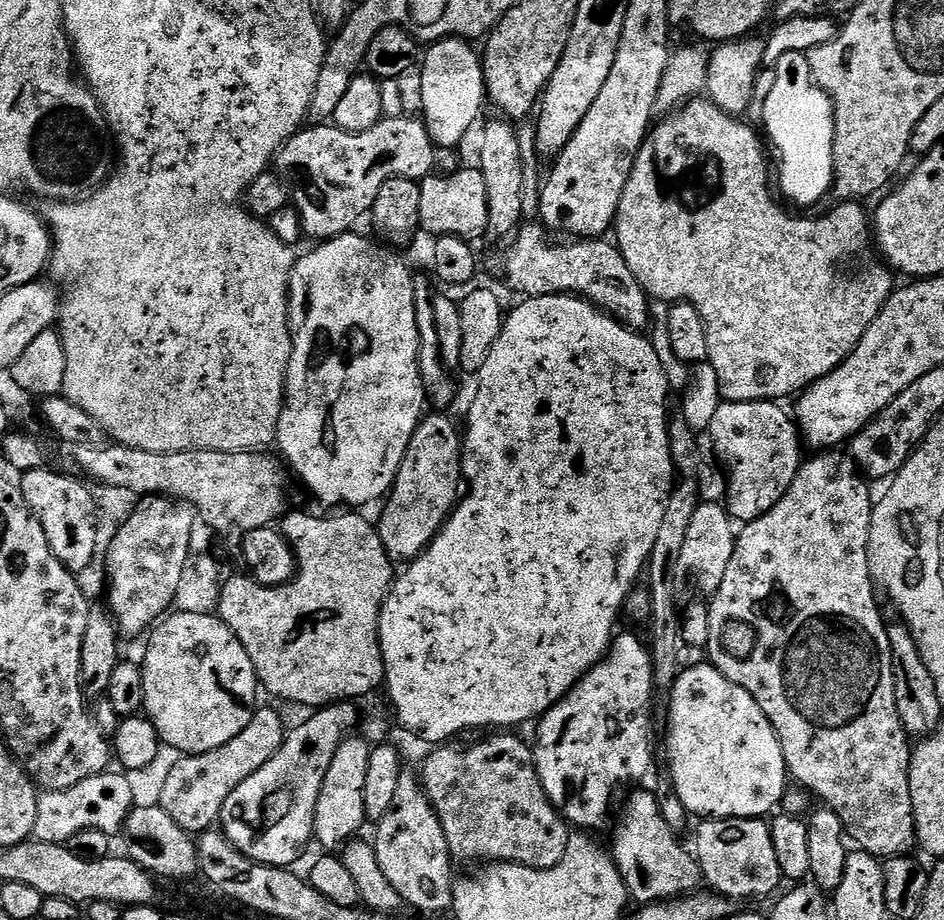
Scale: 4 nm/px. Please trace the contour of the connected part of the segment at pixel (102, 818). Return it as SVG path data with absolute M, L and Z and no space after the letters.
M115 771L91 776L78 782L78 786L70 786L66 790L41 791L38 818L34 822L32 836L47 844L67 845L68 840L82 830L97 828L109 834L116 834L116 831L119 833L127 822L133 802L127 775Z

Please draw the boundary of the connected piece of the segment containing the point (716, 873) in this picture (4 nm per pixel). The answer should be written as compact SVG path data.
M726 818L699 821L694 855L707 887L724 896L747 902L751 896L768 896L782 884L774 842L770 842L770 824L764 818Z

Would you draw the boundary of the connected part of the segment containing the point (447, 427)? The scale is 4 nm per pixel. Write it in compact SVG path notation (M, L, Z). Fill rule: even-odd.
M428 414L420 421L420 425L411 436L410 446L403 456L402 465L396 472L395 482L385 499L385 506L377 532L382 538L384 549L394 562L410 562L422 552L427 551L429 543L440 532L453 509L459 503L462 492L463 463L461 460L463 443L461 433L456 432L456 424L448 414Z

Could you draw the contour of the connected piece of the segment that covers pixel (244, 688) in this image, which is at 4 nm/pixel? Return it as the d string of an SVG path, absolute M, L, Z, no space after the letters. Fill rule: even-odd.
M176 610L151 631L149 638L140 664L145 687L143 713L167 747L177 749L183 755L209 753L220 749L249 725L258 704L259 680L246 648L221 618L213 613L202 615Z

